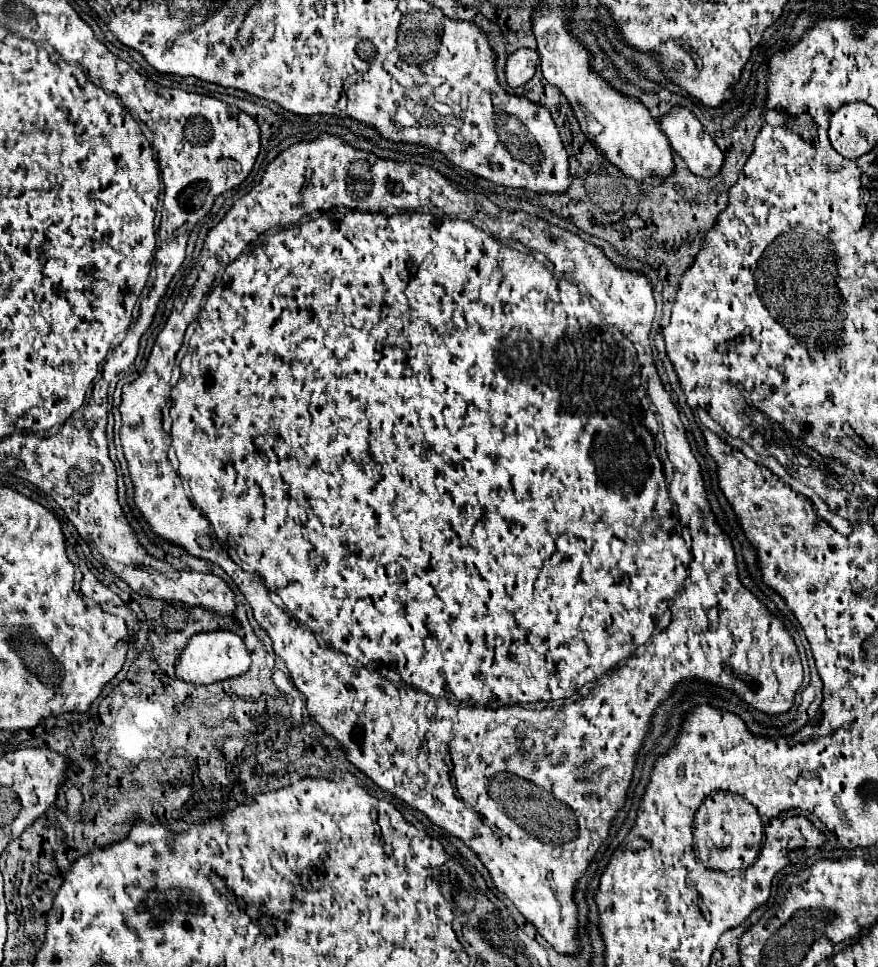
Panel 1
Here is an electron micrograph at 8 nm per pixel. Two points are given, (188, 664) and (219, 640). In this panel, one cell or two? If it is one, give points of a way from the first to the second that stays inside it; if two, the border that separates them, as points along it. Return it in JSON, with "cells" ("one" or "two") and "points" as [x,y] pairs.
{"cells":"one","points":[[219,646]]}

